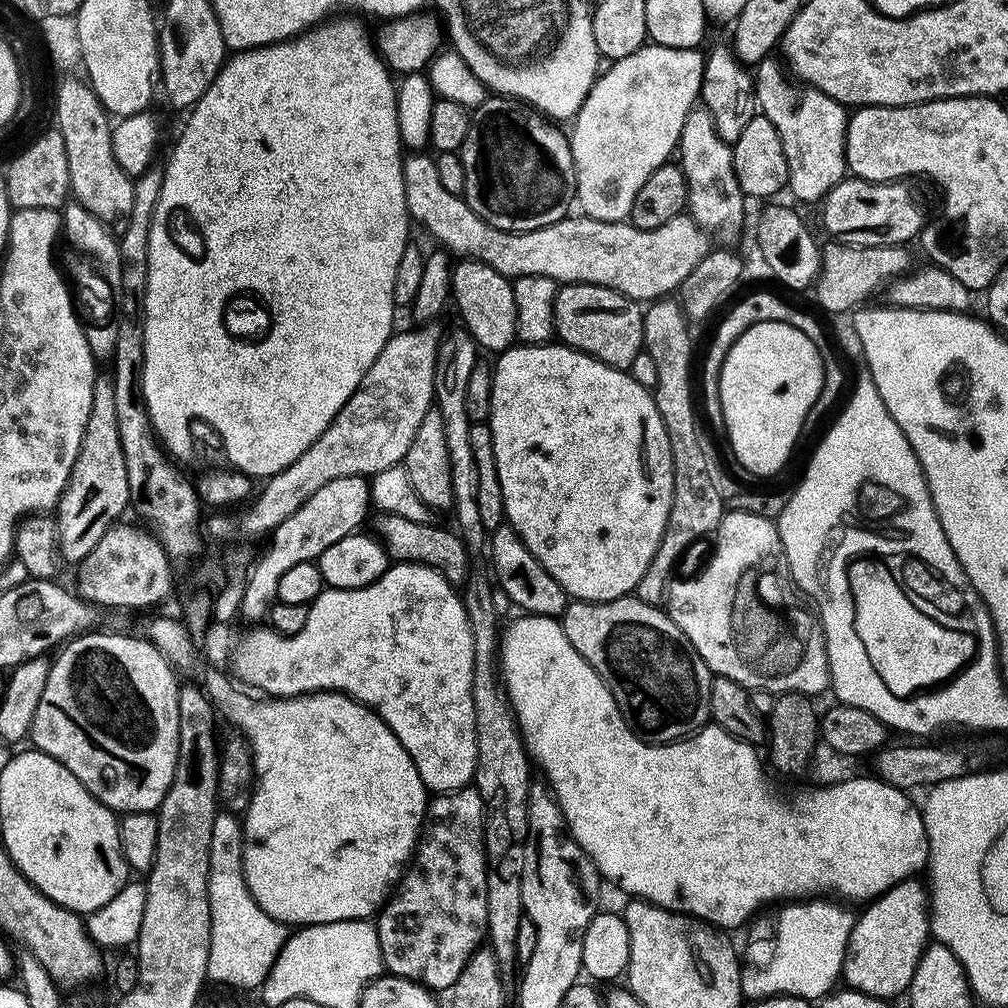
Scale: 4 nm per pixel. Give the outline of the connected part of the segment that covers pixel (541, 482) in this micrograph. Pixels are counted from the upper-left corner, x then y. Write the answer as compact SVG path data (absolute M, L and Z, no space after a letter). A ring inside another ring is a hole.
M559 342L539 346L513 346L499 357L492 373L492 414L490 427L494 438L494 454L498 458L498 478L502 482L502 498L507 523L526 542L530 554L542 562L542 566L562 586L573 601L584 600L588 604L605 604L631 597L639 589L654 554L666 534L670 522L670 510L674 502L674 462L670 438L658 414L656 397L643 388L628 372L598 362L593 356L575 352Z

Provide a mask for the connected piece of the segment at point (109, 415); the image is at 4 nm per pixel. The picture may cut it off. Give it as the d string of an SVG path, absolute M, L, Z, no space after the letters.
M97 379L94 390L94 410L90 410L90 422L86 422L86 438L82 438L82 450L74 466L74 474L54 513L60 533L60 555L63 563L79 566L102 542L116 520L134 497L130 490L130 474L126 474L126 454L122 450L122 430L118 430L118 406L114 402L114 390L109 381Z

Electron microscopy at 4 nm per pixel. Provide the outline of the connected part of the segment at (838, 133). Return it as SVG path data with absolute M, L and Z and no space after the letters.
M769 58L758 65L754 76L758 108L782 138L784 153L788 159L787 183L792 184L793 194L804 204L819 205L849 175L850 112L845 105L822 94L817 88L805 87L797 82L786 71L785 65L777 60Z

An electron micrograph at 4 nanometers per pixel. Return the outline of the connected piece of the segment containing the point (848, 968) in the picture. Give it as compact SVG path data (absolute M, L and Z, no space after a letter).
M919 879L905 880L896 888L891 888L885 896L873 901L864 913L859 913L854 930L850 934L850 942L844 959L842 980L851 991L860 992L875 1000L891 1002L907 993L912 987L920 959L930 944L932 936L932 918L930 915L930 892L919 884Z

